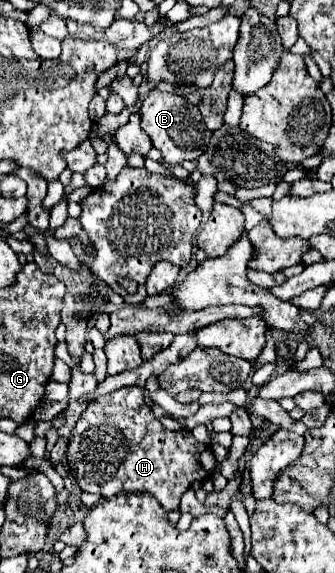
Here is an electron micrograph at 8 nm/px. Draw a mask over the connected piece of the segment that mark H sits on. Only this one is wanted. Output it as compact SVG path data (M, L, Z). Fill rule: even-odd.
M123 387L111 395L99 397L97 401L89 403L71 431L67 461L69 471L81 491L99 493L101 497L115 497L115 493L151 493L159 499L167 513L179 507L181 495L193 483L201 483L215 469L215 457L211 453L211 447L199 443L187 429L167 431L145 405L141 387Z

